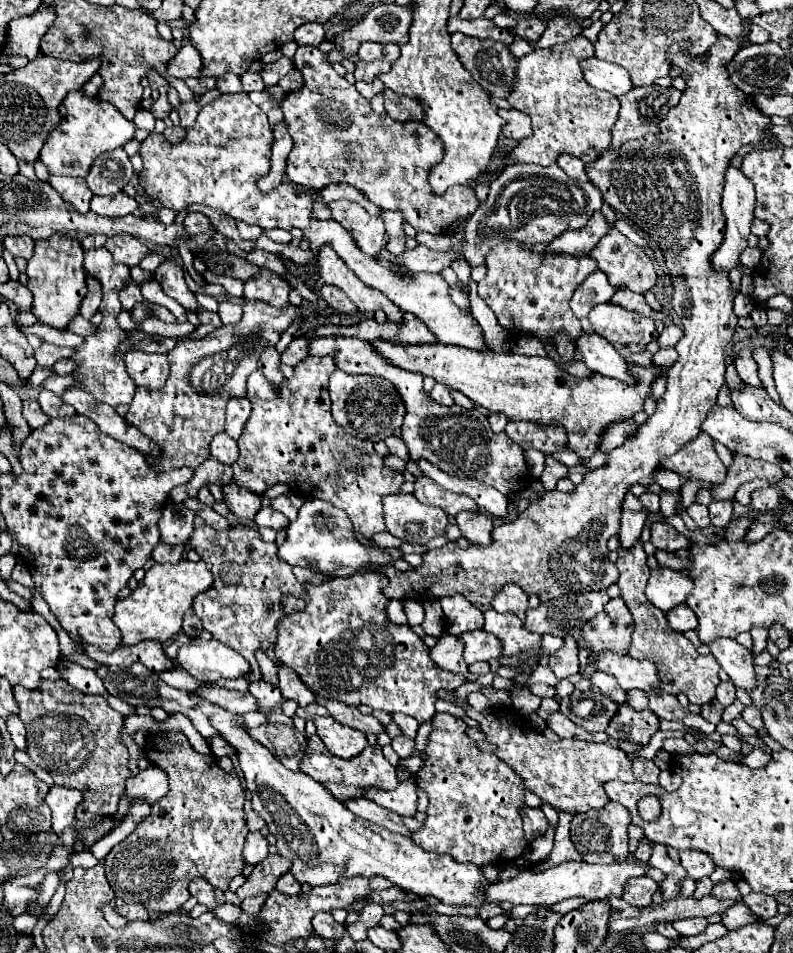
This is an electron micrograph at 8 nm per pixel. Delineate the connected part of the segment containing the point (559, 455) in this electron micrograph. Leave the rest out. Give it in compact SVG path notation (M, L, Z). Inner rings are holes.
M562 450L562 452L556 452L556 454L550 454L552 458L556 458L558 462L562 462L562 464L566 464L566 466L576 466L578 462L580 462L580 458L574 454L574 452L570 452L570 450Z

